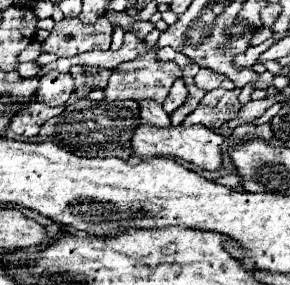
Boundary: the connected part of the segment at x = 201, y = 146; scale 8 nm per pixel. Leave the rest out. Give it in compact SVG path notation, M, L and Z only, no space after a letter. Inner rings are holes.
M148 122L140 124L134 130L134 136L130 140L130 148L134 154L142 158L152 156L170 156L170 158L182 158L202 170L218 170L222 166L222 142L224 138L206 126L168 126L168 128L156 128Z

